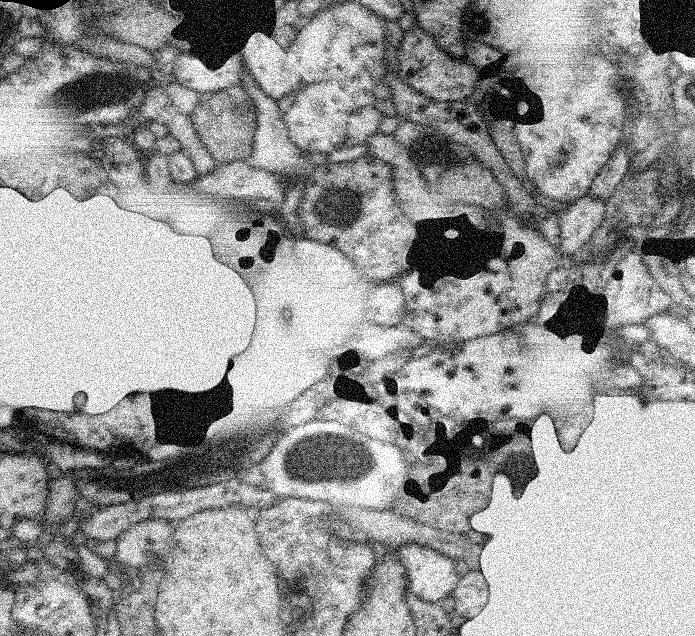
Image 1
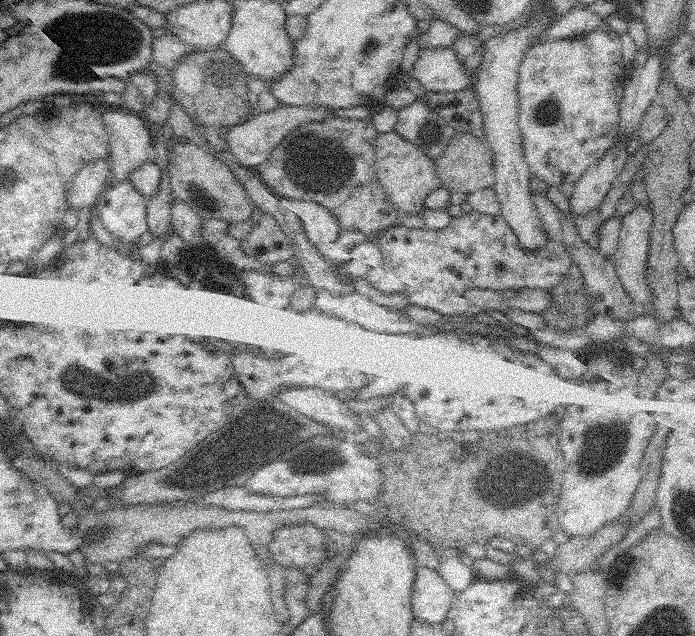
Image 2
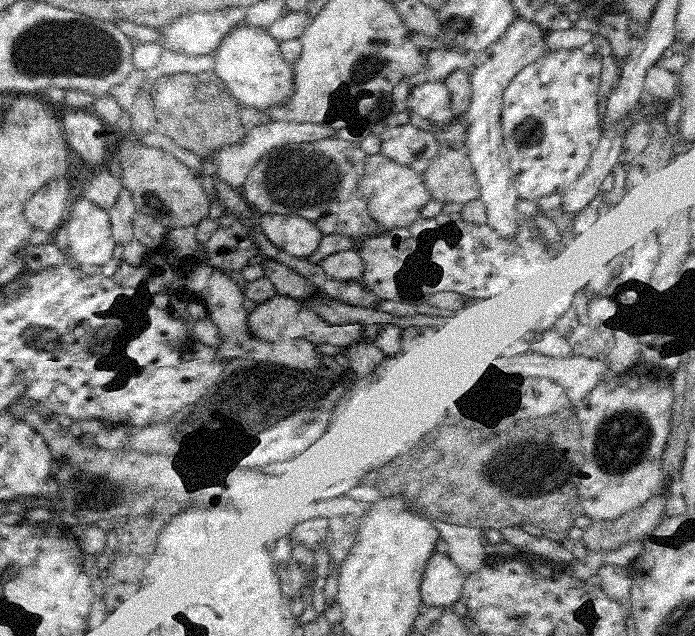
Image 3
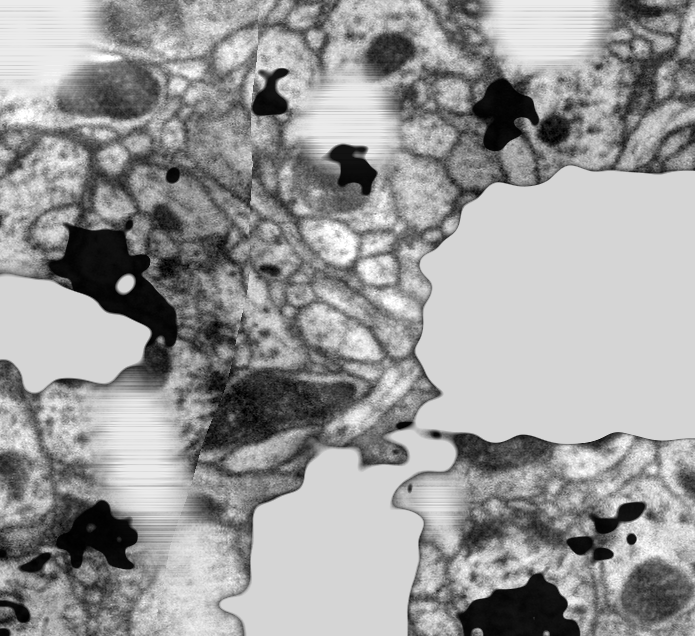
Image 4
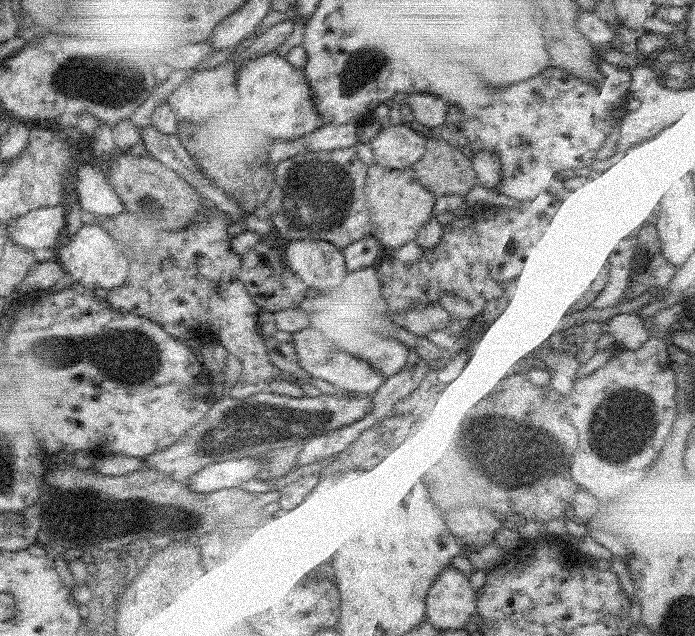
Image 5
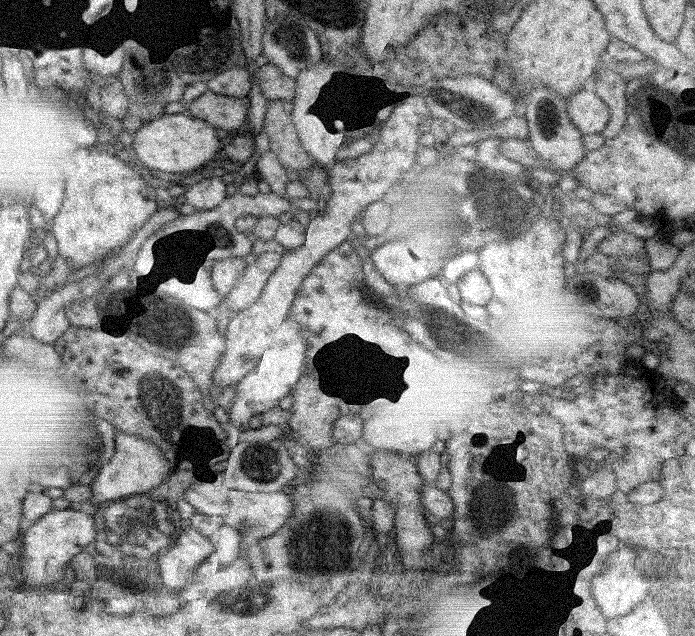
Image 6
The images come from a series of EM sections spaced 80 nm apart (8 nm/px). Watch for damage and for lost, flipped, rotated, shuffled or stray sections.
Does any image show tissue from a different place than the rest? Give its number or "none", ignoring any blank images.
6

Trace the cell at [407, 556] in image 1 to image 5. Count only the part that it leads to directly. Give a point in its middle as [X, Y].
[452, 599]

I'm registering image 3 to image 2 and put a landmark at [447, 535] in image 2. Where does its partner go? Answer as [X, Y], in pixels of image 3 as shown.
[461, 518]

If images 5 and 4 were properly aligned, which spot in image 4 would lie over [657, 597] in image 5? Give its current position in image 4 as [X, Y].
[623, 567]

